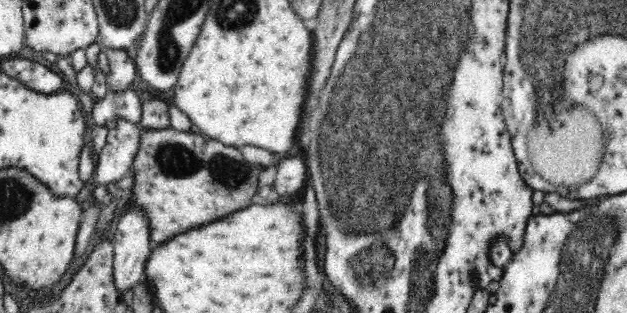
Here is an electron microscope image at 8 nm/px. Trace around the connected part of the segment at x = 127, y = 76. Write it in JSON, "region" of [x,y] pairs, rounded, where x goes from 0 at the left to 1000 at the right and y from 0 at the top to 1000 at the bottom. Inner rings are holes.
{"region":[[[161,147],[161,160],[174,192],[175,227],[167,256],[179,294],[198,294],[217,249],[219,217],[211,188],[209,166],[201,157],[177,157]]]}

